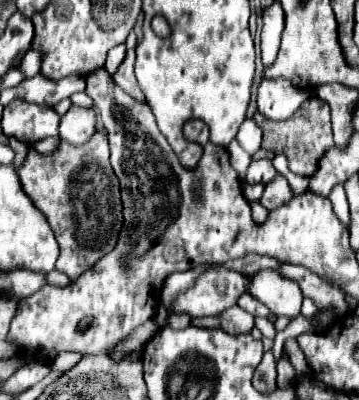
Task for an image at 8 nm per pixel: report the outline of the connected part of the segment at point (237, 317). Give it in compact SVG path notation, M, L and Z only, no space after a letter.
M234 306L230 310L224 310L218 316L210 316L210 318L196 318L192 322L194 326L202 326L202 328L222 328L228 334L246 334L254 328L254 318L244 312L240 306Z

